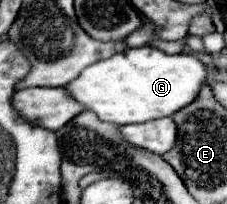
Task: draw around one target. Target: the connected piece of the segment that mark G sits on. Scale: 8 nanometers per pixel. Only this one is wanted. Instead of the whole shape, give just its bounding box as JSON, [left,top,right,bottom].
[65,47,205,125]

